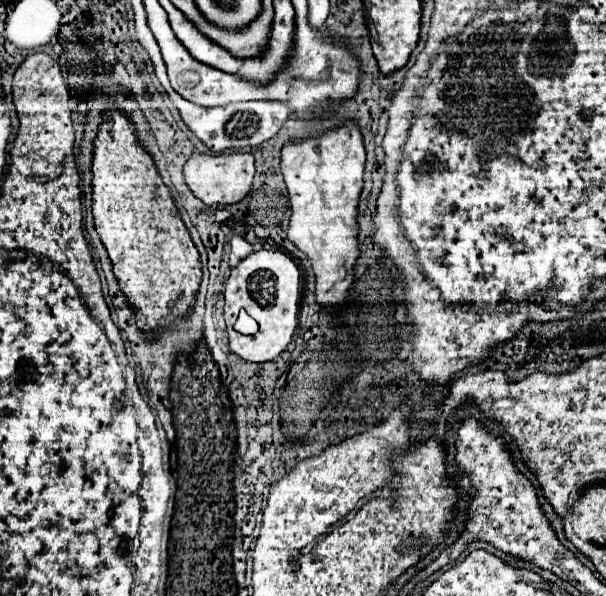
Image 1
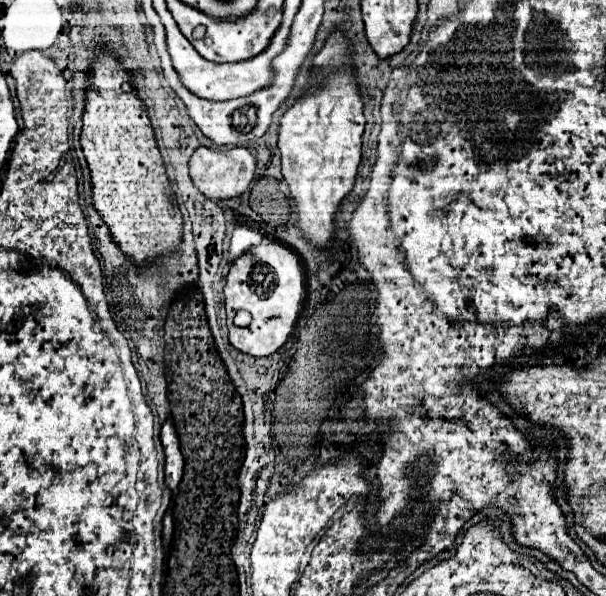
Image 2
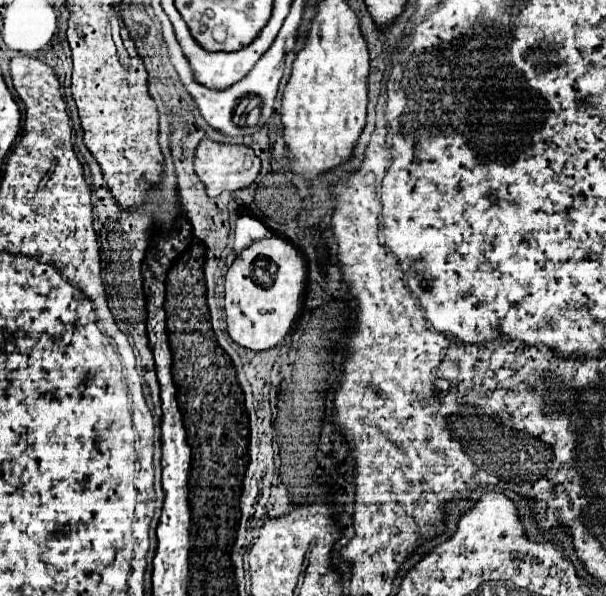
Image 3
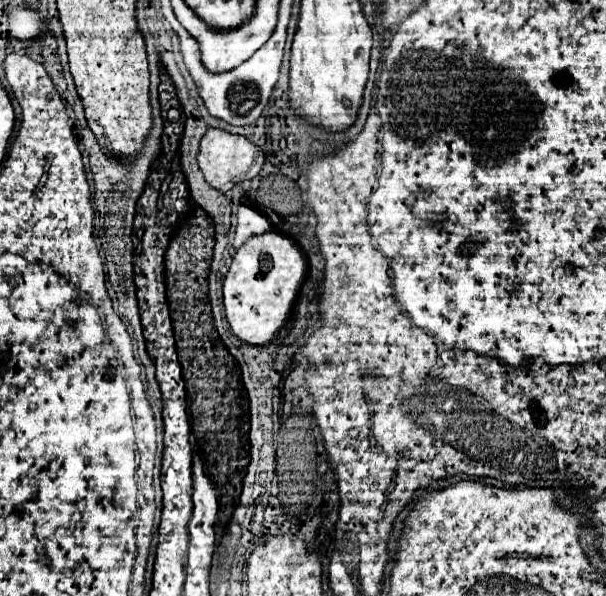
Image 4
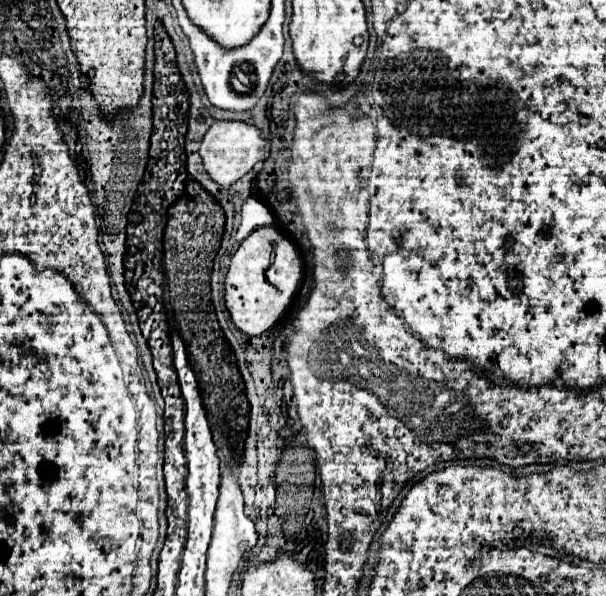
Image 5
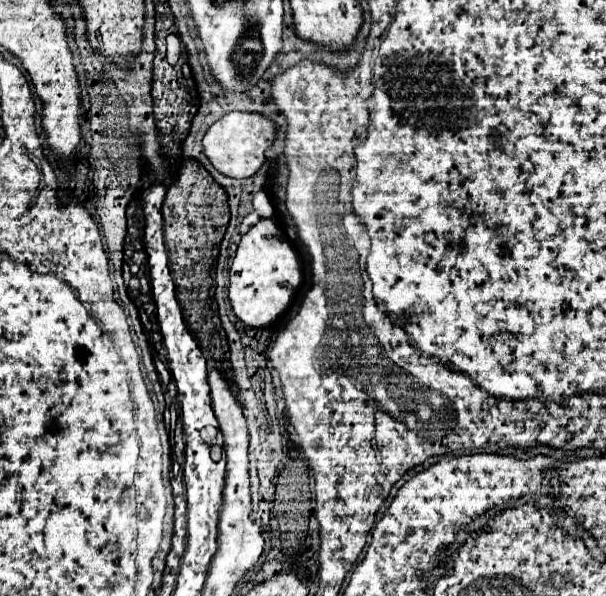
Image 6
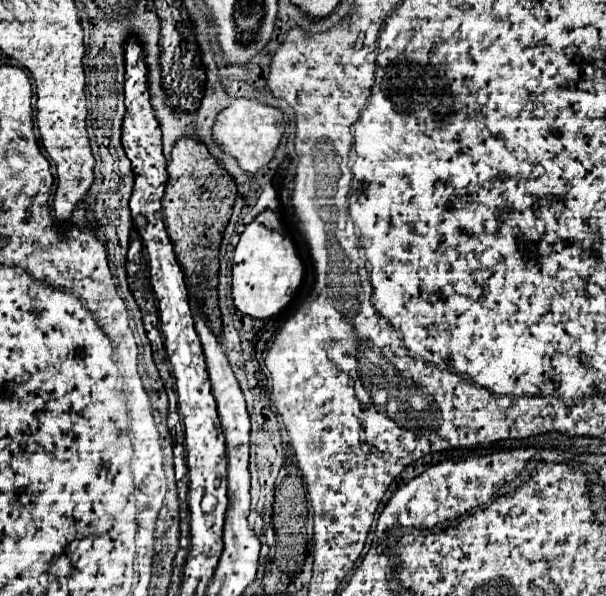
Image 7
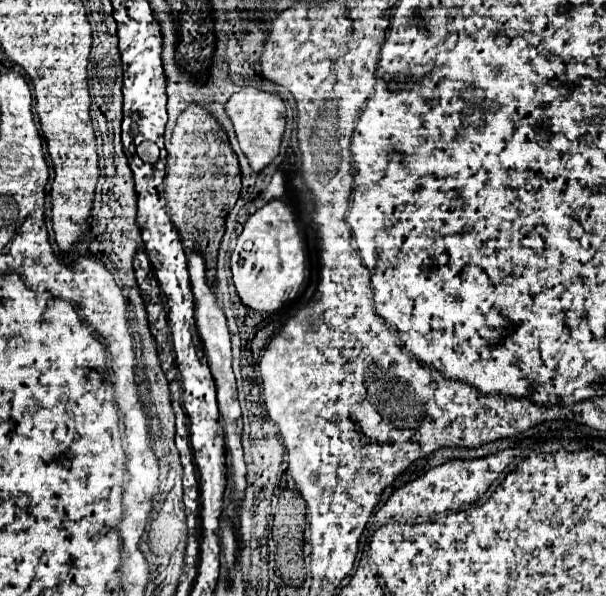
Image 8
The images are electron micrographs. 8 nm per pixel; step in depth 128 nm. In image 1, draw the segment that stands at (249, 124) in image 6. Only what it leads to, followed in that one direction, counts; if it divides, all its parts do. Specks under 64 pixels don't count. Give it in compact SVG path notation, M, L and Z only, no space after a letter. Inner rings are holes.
M194 152L184 166L184 180L190 186L192 194L208 206L236 204L246 198L254 180L254 156L248 152L230 152L230 154L200 154Z

